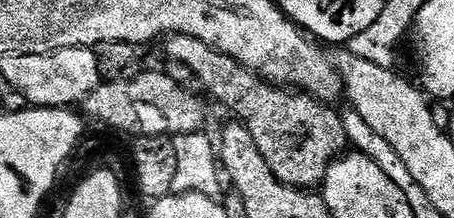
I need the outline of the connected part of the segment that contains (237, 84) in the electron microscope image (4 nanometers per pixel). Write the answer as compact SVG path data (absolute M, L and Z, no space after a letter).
M189 34L167 35L162 45L168 62L189 66L194 76L198 76L203 93L240 117L237 118L239 125L245 126L250 136L254 136L262 160L270 164L270 172L274 172L282 184L319 187L329 166L349 149L343 117L312 95L273 86L230 56L210 48L210 44L202 44L202 40Z

